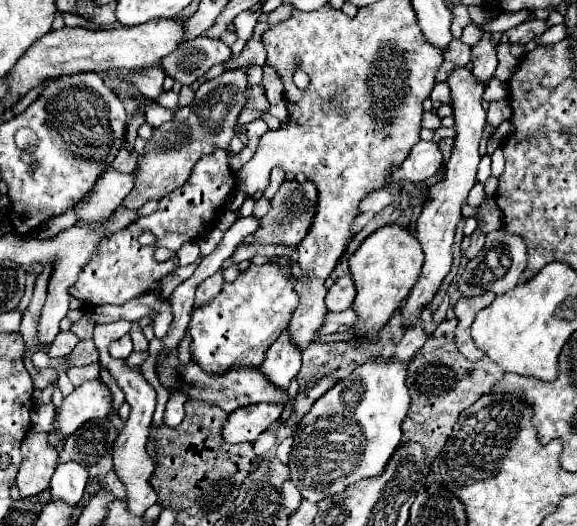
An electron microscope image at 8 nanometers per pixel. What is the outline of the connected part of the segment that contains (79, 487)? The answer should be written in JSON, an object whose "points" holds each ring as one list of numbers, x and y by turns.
{"points":[[66,462,60,464,52,476,50,482,50,500,62,500,70,506,78,504,78,500,82,498,84,486,88,482,88,472,82,464,78,462]]}

